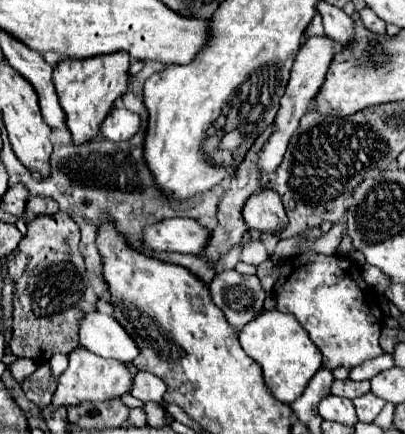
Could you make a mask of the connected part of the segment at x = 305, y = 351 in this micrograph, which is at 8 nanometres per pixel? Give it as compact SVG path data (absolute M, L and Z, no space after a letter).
M262 311L258 319L250 321L240 331L240 345L262 367L264 383L270 393L288 405L304 393L308 381L322 367L322 353L310 341L306 329L294 319L294 315L282 311Z

